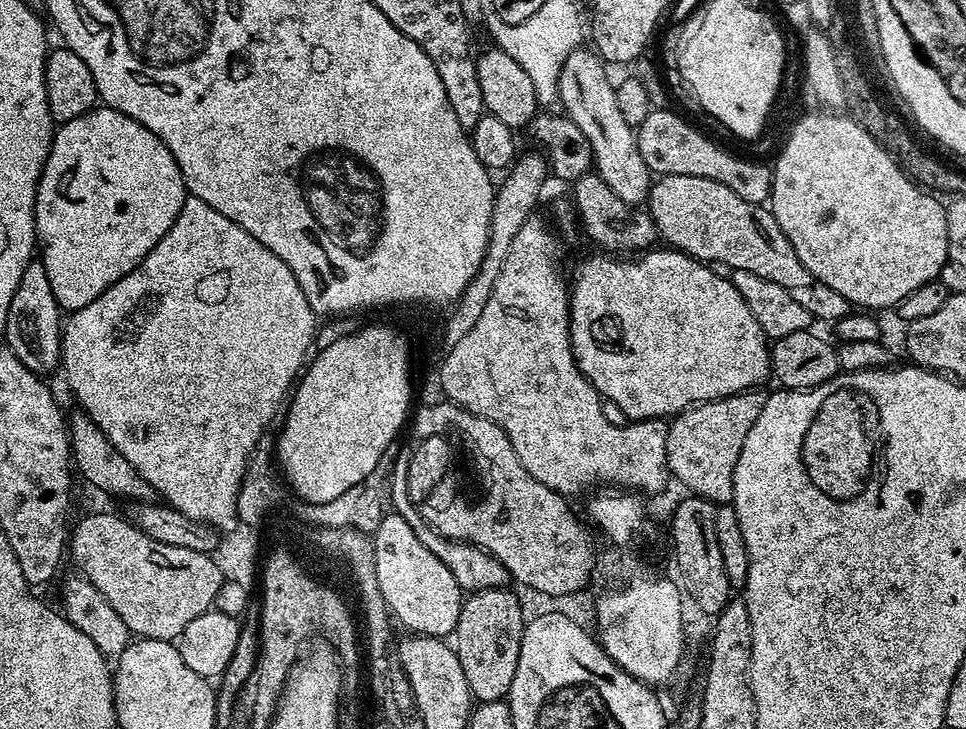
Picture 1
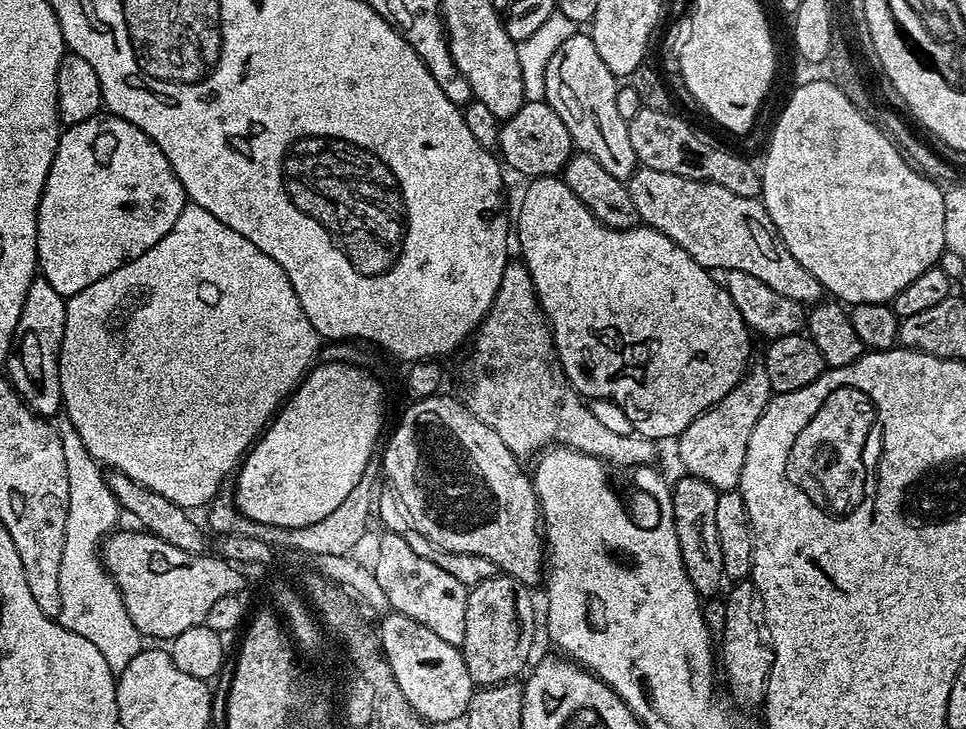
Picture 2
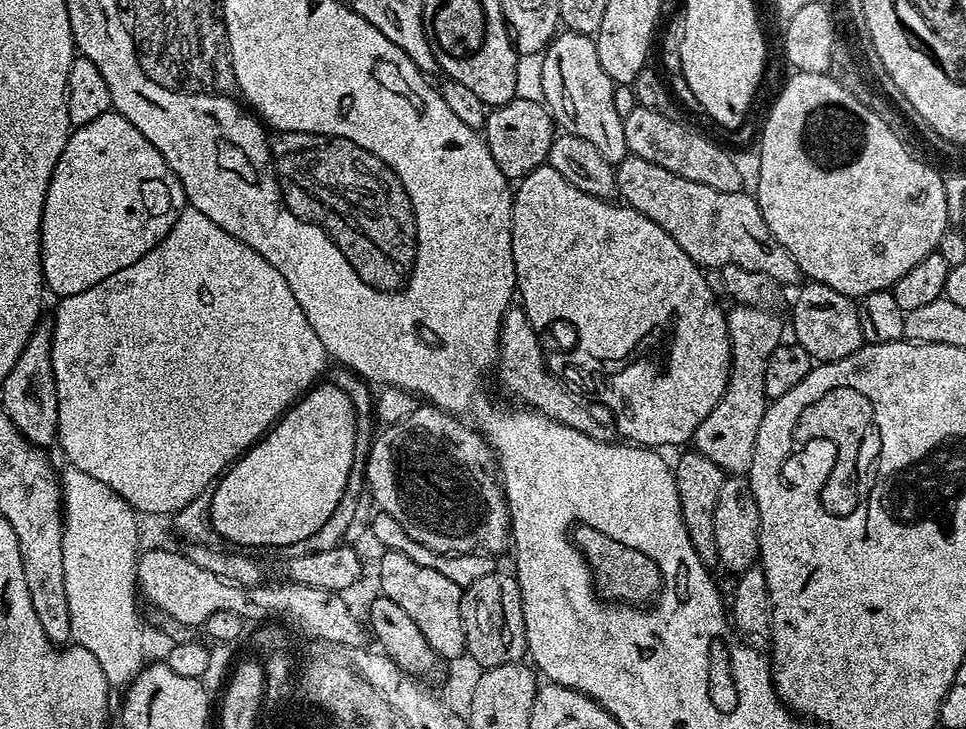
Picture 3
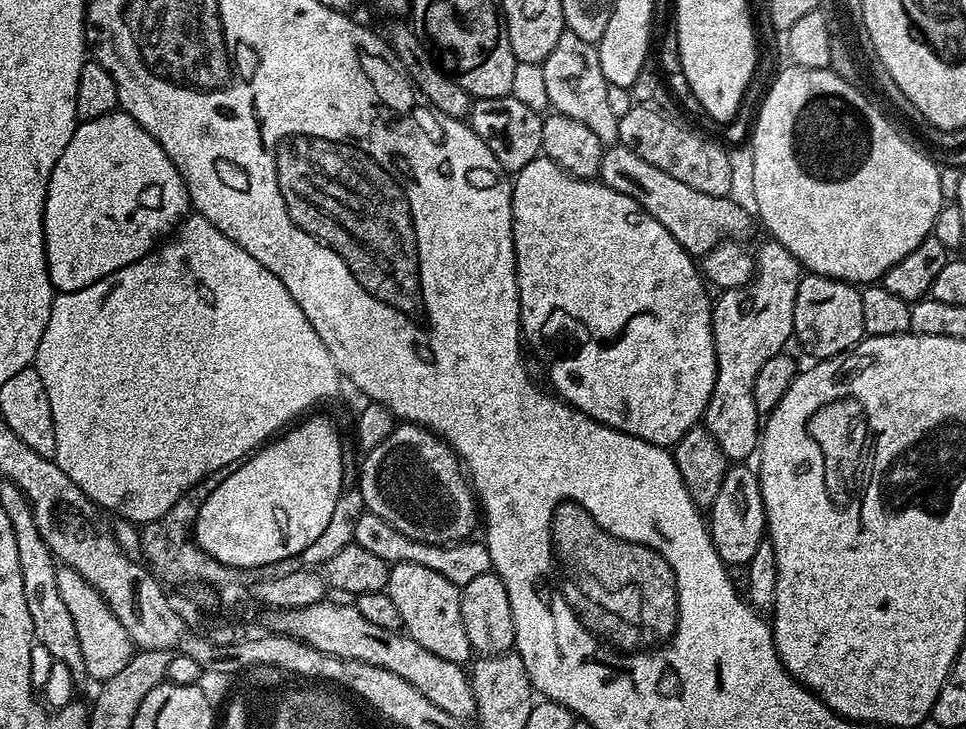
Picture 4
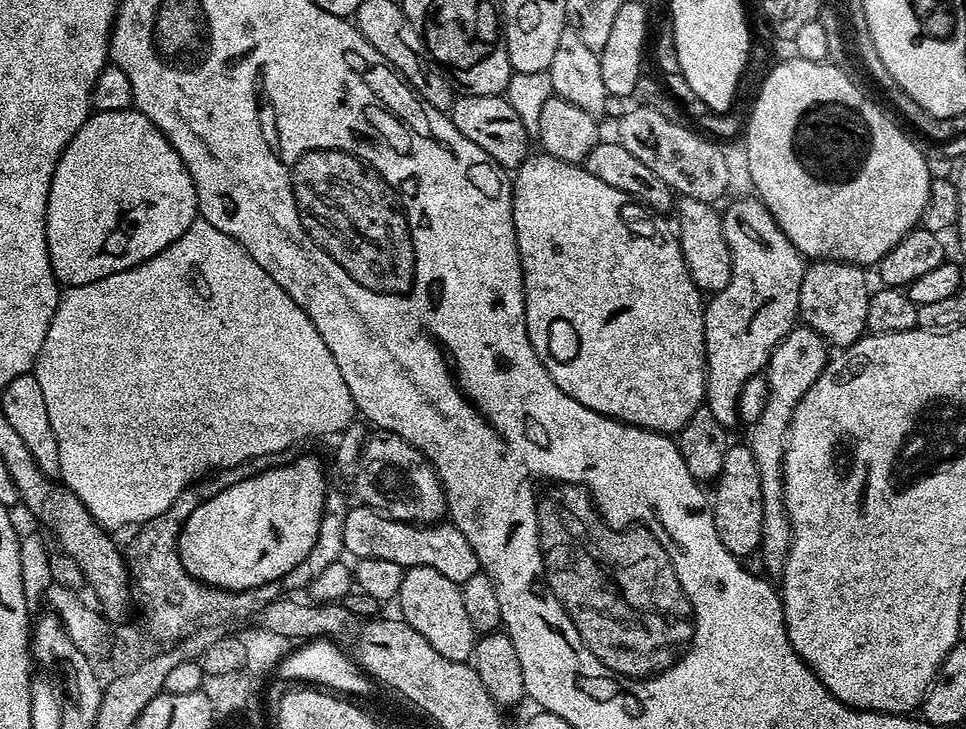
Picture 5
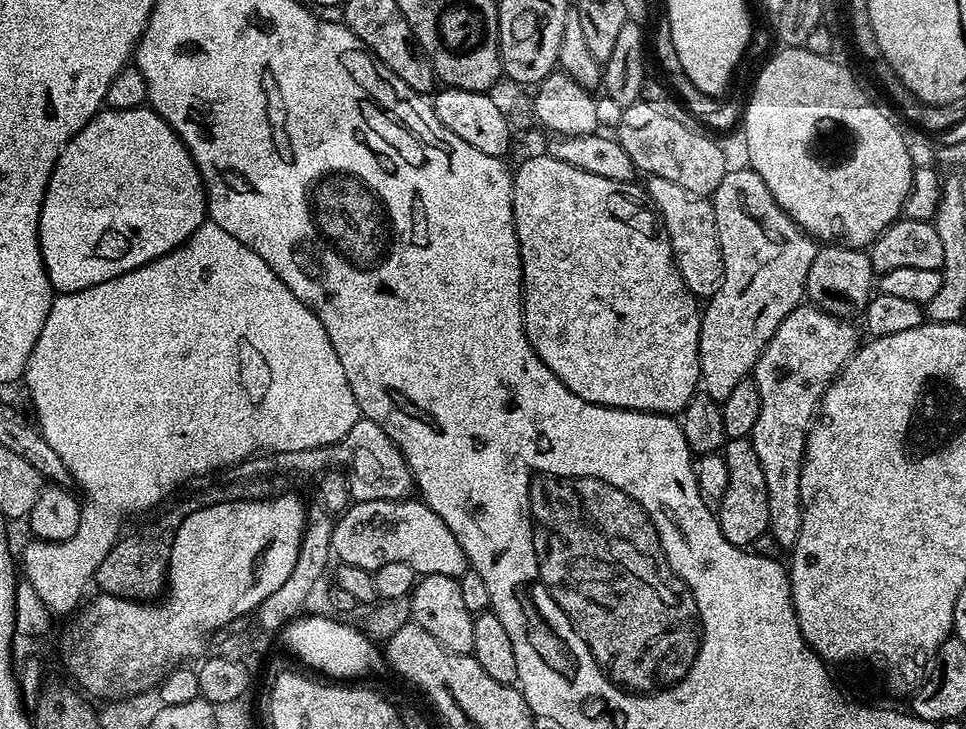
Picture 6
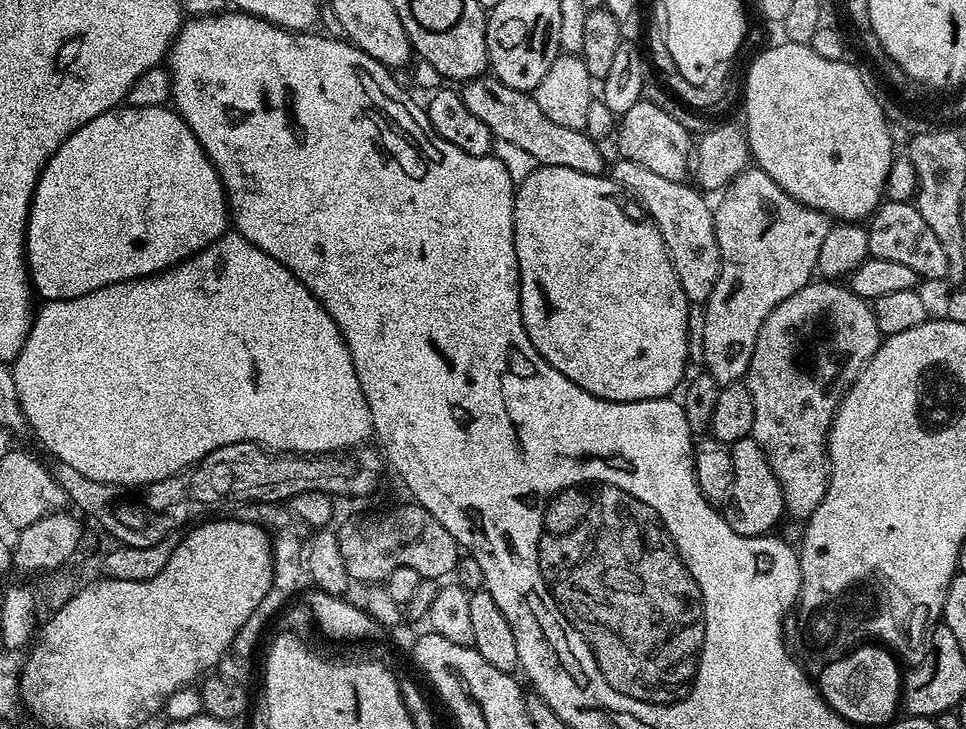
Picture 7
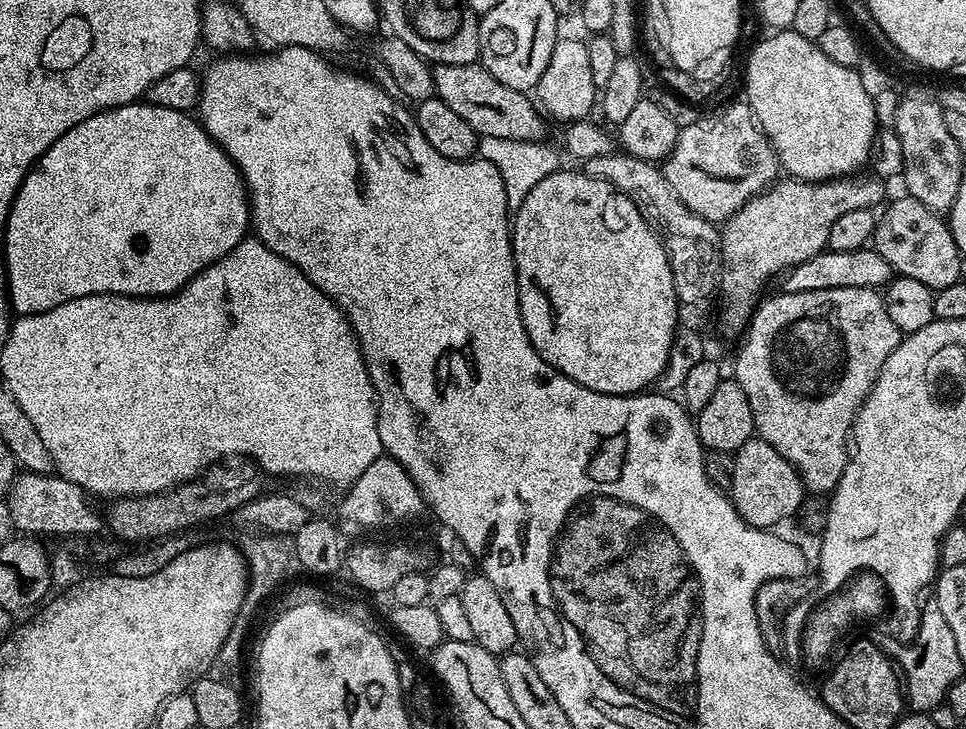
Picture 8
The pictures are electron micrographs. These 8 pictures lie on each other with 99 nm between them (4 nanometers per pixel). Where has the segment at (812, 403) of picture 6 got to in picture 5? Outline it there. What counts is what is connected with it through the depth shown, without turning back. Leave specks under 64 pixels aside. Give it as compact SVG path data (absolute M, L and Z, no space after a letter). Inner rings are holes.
M807 326L793 328L787 338L772 351L772 356L768 360L766 369L768 378L766 410L762 410L762 415L758 417L758 422L754 422L747 429L748 437L746 437L746 443L754 454L754 462L758 466L758 478L760 479L762 498L764 499L762 502L762 538L760 539L758 557L760 556L761 566L765 568L763 571L772 578L783 577L784 567L788 561L788 551L792 545L792 527L790 526L788 511L784 505L784 445L788 439L788 427L792 421L794 410L802 398L802 394L806 394L806 390L810 390L810 386L814 386L818 374L822 374L822 370L828 365L829 359L829 345L825 344L824 339L813 328Z

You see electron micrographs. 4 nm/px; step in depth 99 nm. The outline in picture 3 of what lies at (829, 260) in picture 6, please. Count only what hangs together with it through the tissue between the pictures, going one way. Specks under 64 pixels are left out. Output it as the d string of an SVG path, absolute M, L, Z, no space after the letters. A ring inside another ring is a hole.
M815 282L805 283L800 290L792 304L790 332L796 335L793 336L795 343L800 344L813 361L829 364L864 347L862 326L858 326L857 301L853 297L838 294L838 290L830 290L830 286Z

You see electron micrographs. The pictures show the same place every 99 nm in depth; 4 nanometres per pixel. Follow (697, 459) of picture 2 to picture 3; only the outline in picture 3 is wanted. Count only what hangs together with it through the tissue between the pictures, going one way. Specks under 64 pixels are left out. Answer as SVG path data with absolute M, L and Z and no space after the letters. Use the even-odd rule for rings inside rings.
M745 304L729 307L728 333L732 339L732 369L728 371L728 385L714 410L706 414L694 437L695 451L706 454L714 466L726 474L744 476L754 462L754 442L758 438L758 426L769 406L766 394L766 362L770 354L782 343L786 324L779 320L775 311L751 308Z

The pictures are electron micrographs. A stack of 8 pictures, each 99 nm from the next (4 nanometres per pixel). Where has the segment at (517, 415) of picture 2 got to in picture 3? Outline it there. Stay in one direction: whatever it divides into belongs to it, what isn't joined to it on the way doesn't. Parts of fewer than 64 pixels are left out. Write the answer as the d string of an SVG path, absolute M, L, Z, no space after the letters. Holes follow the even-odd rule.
M513 306L504 316L500 327L500 351L498 353L498 372L500 368L500 380L504 388L512 396L517 396L521 405L535 408L544 416L552 420L562 422L574 430L582 430L590 438L608 440L608 428L599 424L592 417L592 412L579 400L581 397L575 391L569 390L545 365L544 351L540 348L540 340L536 331L530 326L523 307ZM564 388L565 389L564 389ZM572 391L572 392L567 392ZM576 396L577 397L576 397Z

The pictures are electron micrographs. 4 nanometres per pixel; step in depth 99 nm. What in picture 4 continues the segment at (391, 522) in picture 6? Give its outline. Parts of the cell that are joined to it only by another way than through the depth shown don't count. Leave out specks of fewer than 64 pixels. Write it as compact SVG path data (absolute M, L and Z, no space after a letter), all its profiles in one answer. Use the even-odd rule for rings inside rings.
M363 511L357 520L357 526L354 527L354 542L362 546L362 550L370 550L370 554L382 558L389 566L401 564L402 562L414 562L418 566L430 566L430 570L438 570L442 578L454 582L457 586L463 586L466 582L471 582L473 578L479 578L480 575L492 571L490 562L490 550L476 538L461 540L451 546L443 544L424 544L420 540L410 538L402 534L390 522L378 518L378 514Z

